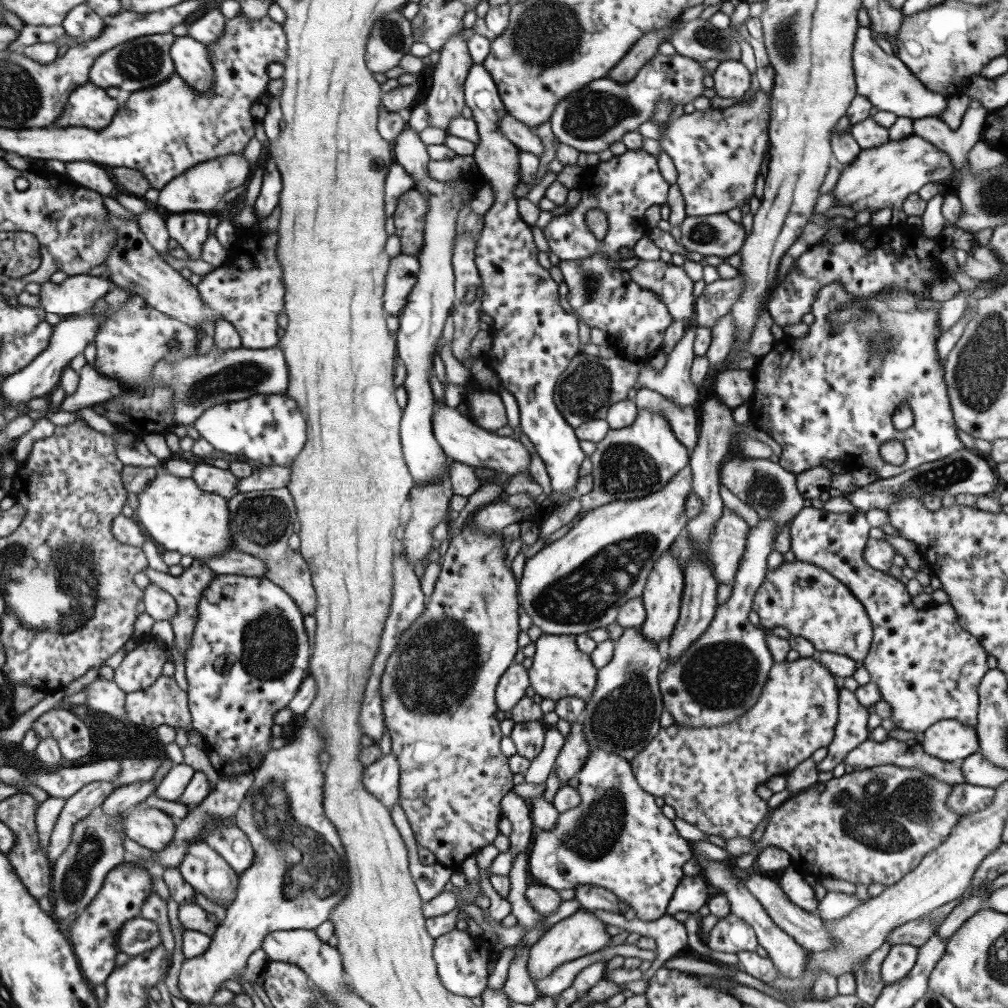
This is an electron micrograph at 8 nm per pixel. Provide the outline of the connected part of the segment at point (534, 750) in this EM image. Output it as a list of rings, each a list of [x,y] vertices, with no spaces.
[[[541,721],[515,723],[509,736],[516,746],[517,754],[532,761],[543,750],[547,726]]]

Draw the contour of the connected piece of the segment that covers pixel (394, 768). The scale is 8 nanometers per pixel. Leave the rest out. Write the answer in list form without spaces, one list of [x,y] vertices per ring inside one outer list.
[[[388,753],[366,767],[362,784],[386,808],[391,809],[399,804],[399,763],[394,753]]]

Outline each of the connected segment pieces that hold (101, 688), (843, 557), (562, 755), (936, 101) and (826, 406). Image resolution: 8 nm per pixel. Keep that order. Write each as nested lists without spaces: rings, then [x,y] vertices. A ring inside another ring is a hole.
[[[96,678],[81,692],[87,695],[86,704],[94,710],[106,712],[124,720],[126,693],[113,680]]]
[[[812,506],[804,507],[790,525],[791,549],[795,558],[802,562],[814,563],[843,582],[850,592],[864,605],[873,627],[870,651],[860,662],[882,692],[882,698],[892,707],[891,720],[897,728],[910,732],[925,732],[934,723],[944,719],[958,720],[975,727],[979,709],[978,686],[988,672],[987,659],[981,643],[962,629],[958,616],[950,603],[936,604],[926,610],[918,610],[906,586],[899,578],[872,568],[863,557],[871,526],[864,511],[835,513]]]
[[[574,722],[555,763],[555,773],[559,776],[562,787],[568,785],[568,780],[572,780],[574,776],[576,777],[576,773],[582,770],[590,750],[581,723]]]
[[[859,27],[853,44],[853,69],[857,94],[865,96],[880,111],[893,112],[898,117],[936,117],[946,108],[948,97],[928,90],[912,71],[889,50],[886,41],[891,42],[885,32],[875,35],[870,27]]]
[[[834,282],[834,284],[828,284],[828,286],[822,286],[817,292],[816,300],[812,303],[811,313],[815,316],[814,322],[809,325],[809,330],[804,337],[791,337],[785,335],[779,341],[775,341],[773,349],[758,359],[758,363],[754,368],[754,394],[750,397],[748,408],[750,408],[750,422],[756,430],[765,432],[774,440],[778,442],[782,447],[782,454],[779,457],[778,463],[780,463],[788,472],[800,474],[805,470],[810,470],[816,466],[822,466],[822,462],[826,460],[835,460],[844,470],[848,473],[854,472],[854,470],[860,470],[860,468],[872,468],[875,474],[880,479],[892,478],[898,476],[902,472],[912,470],[921,464],[927,462],[936,462],[941,458],[946,458],[950,454],[954,454],[959,450],[964,450],[966,447],[960,441],[958,435],[956,435],[957,426],[953,418],[952,408],[950,408],[950,397],[947,393],[947,386],[944,380],[944,365],[939,359],[937,350],[937,340],[941,335],[941,330],[938,326],[938,313],[942,303],[934,301],[933,299],[921,299],[914,293],[908,291],[897,291],[894,287],[883,288],[880,292],[875,294],[876,297],[871,299],[863,299],[862,297],[855,297],[849,292],[844,290],[840,282]],[[851,302],[859,302],[861,306],[865,306],[865,313],[859,315],[854,313],[846,322],[839,322],[837,328],[831,325],[829,316],[839,310],[843,310],[847,304]],[[899,404],[907,404],[910,406],[910,411],[914,413],[913,424],[906,430],[897,429],[892,421],[892,415],[896,411],[896,406]],[[887,440],[899,440],[904,444],[907,449],[906,461],[902,465],[892,465],[882,459],[879,453],[880,445]]]

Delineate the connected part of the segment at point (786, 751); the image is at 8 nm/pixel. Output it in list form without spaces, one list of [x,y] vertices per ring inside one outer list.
[[[800,657],[795,662],[785,661],[784,663],[775,663],[770,668],[768,673],[768,679],[766,679],[766,685],[762,689],[762,695],[754,703],[754,706],[750,708],[746,714],[739,716],[736,720],[723,724],[722,726],[699,726],[698,728],[690,728],[689,726],[680,726],[674,723],[670,727],[660,727],[658,734],[650,740],[650,743],[646,746],[646,749],[642,750],[642,753],[638,753],[631,761],[631,767],[636,778],[637,783],[648,793],[654,796],[662,796],[665,800],[665,804],[669,804],[674,808],[677,817],[694,824],[698,830],[702,830],[704,834],[712,834],[712,836],[720,836],[720,838],[740,838],[741,836],[751,836],[751,834],[758,828],[758,824],[766,818],[769,807],[767,800],[763,800],[756,788],[758,784],[765,784],[765,782],[774,775],[786,776],[793,768],[796,768],[798,764],[801,764],[804,760],[818,757],[825,749],[832,743],[832,739],[835,735],[835,726],[838,720],[839,709],[839,688],[834,681],[834,675],[832,675],[826,667],[820,662],[814,660],[811,657]]]

